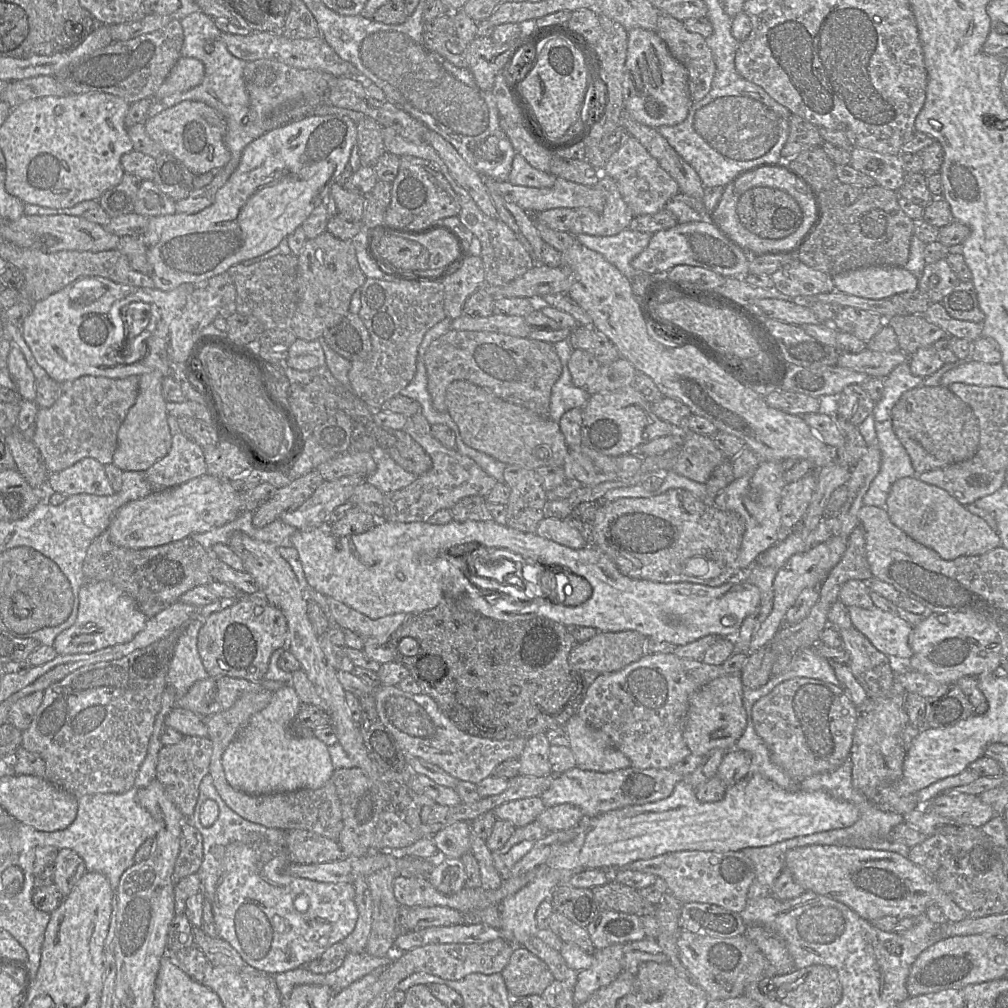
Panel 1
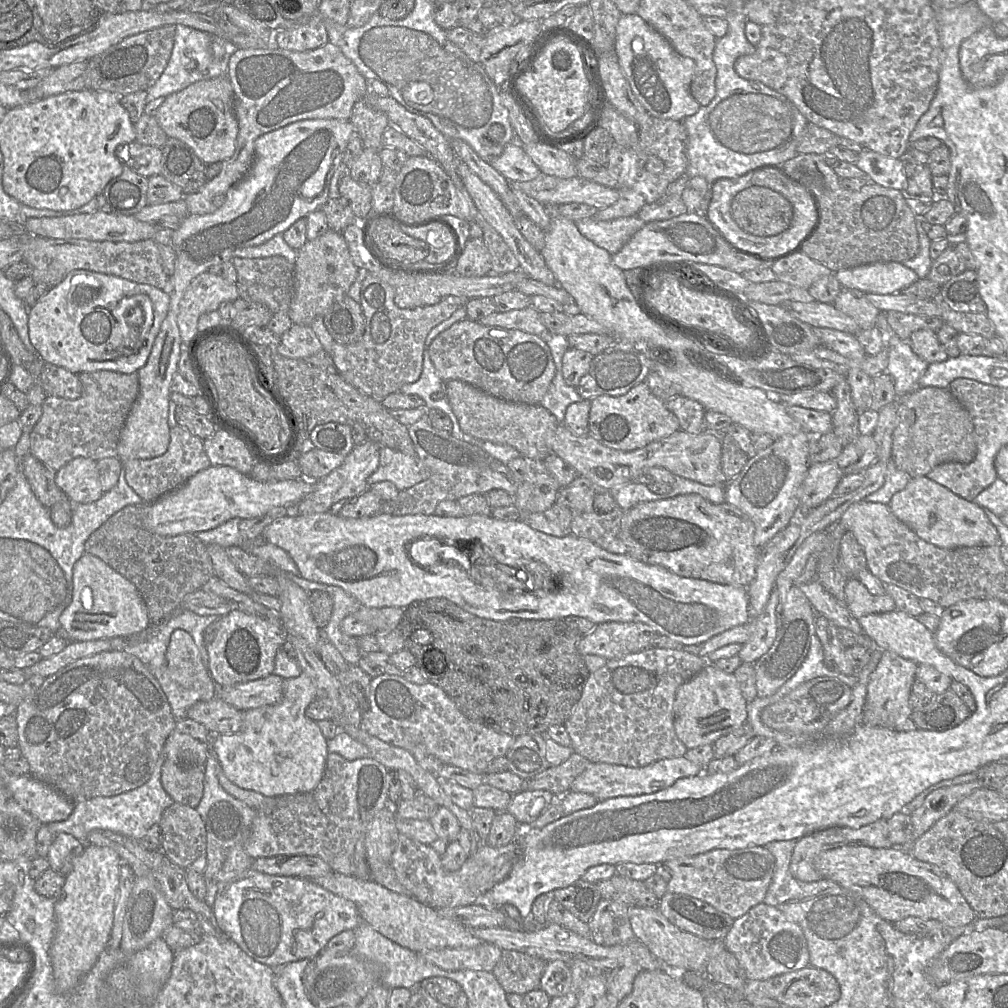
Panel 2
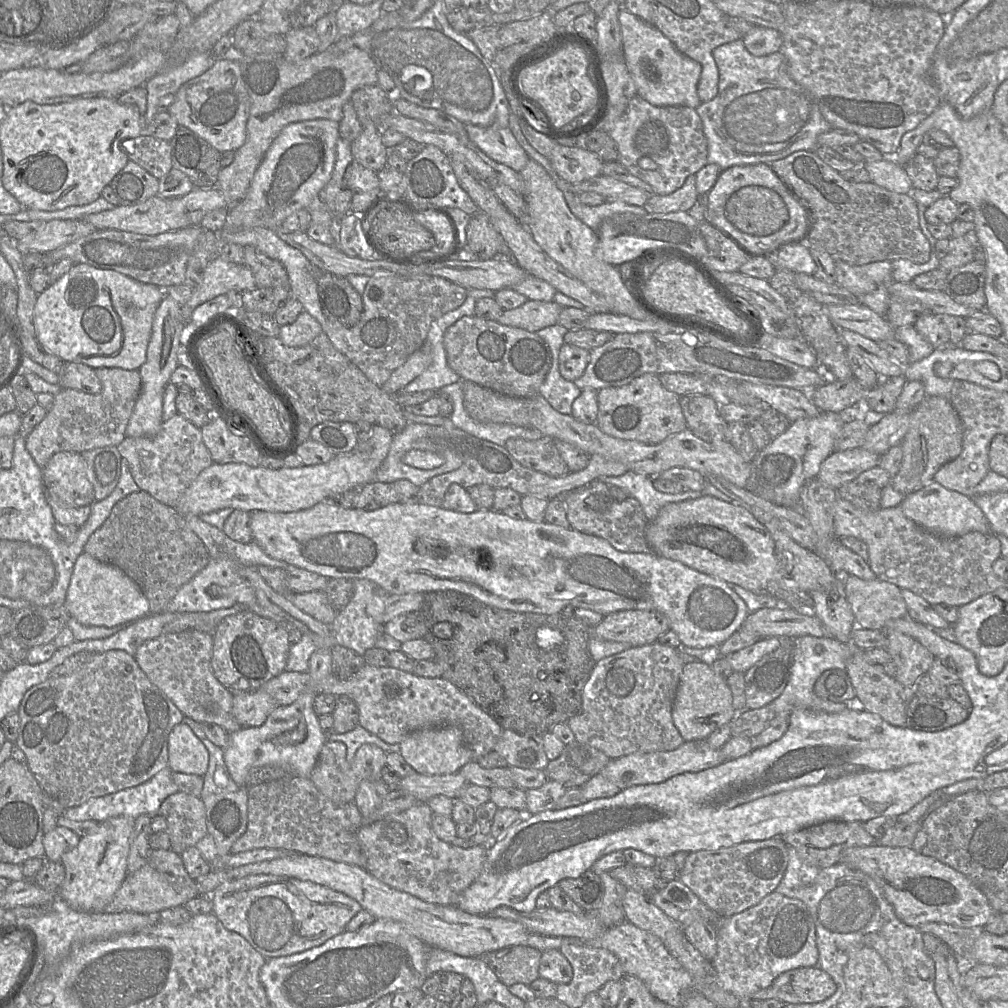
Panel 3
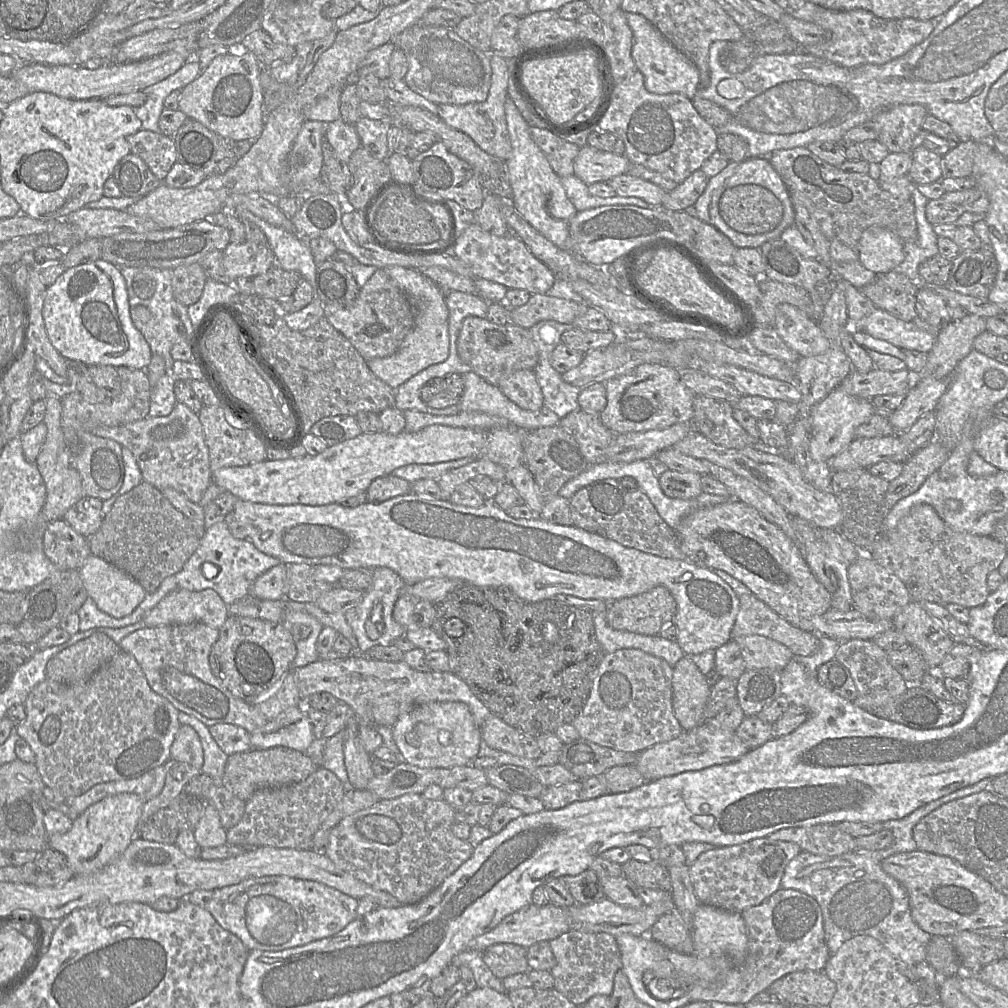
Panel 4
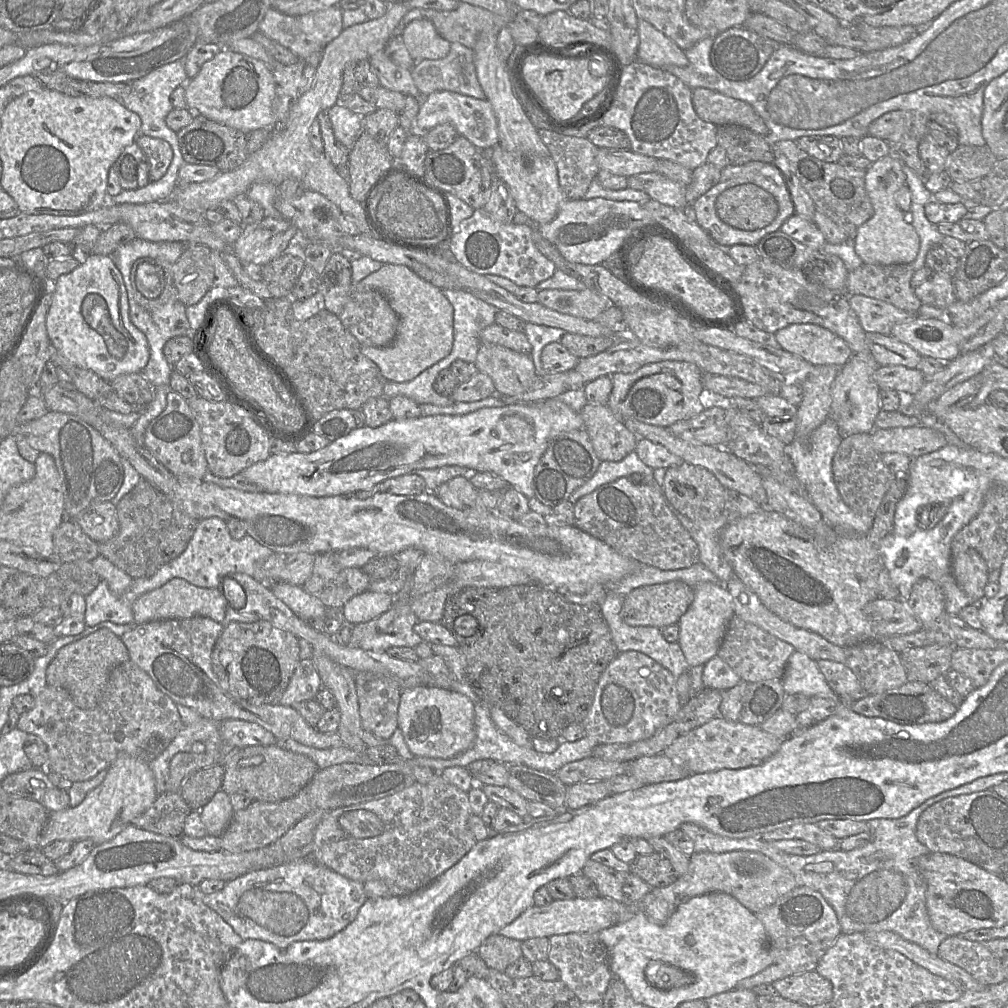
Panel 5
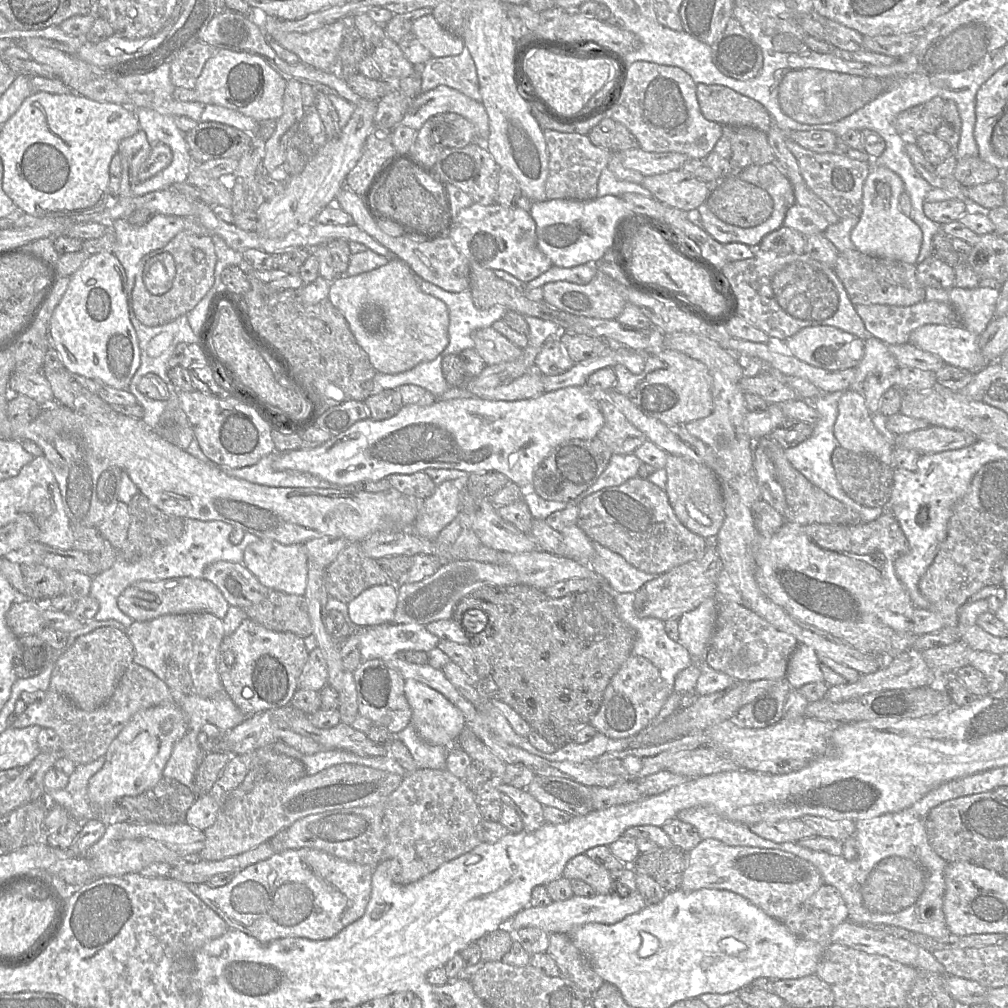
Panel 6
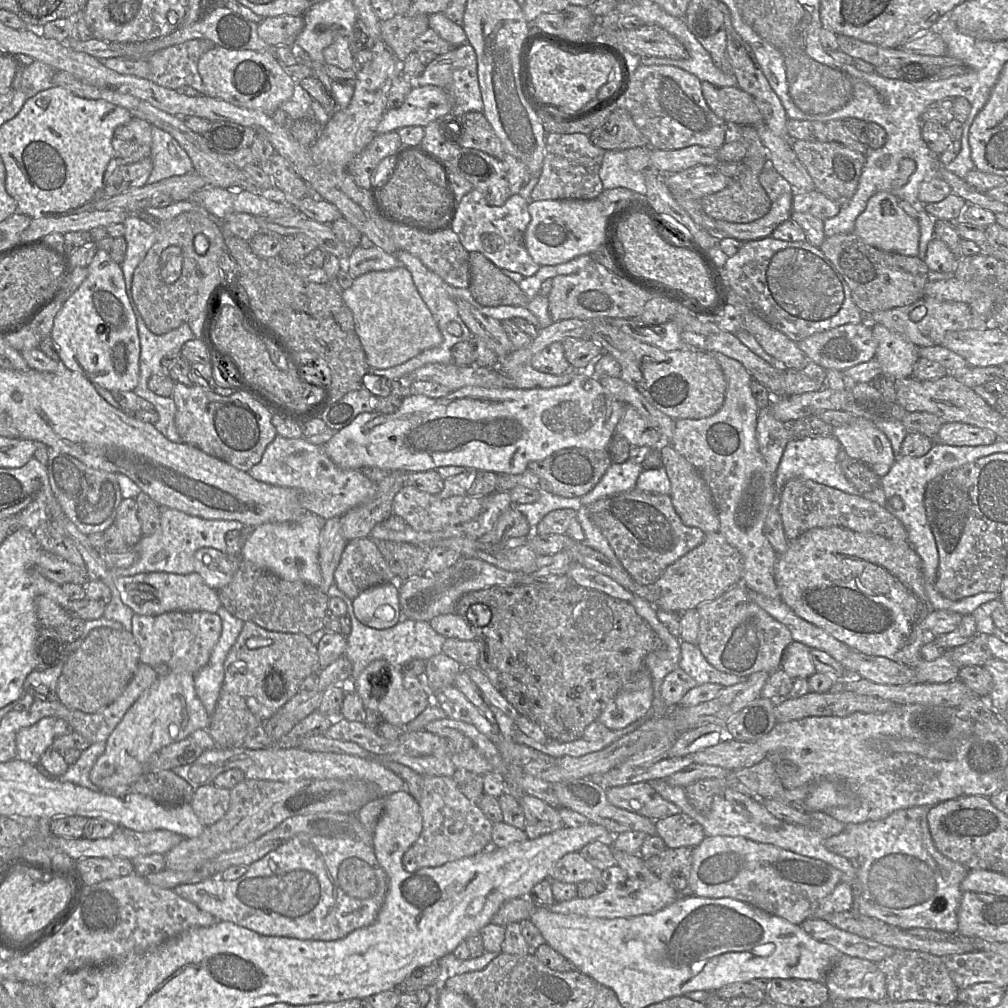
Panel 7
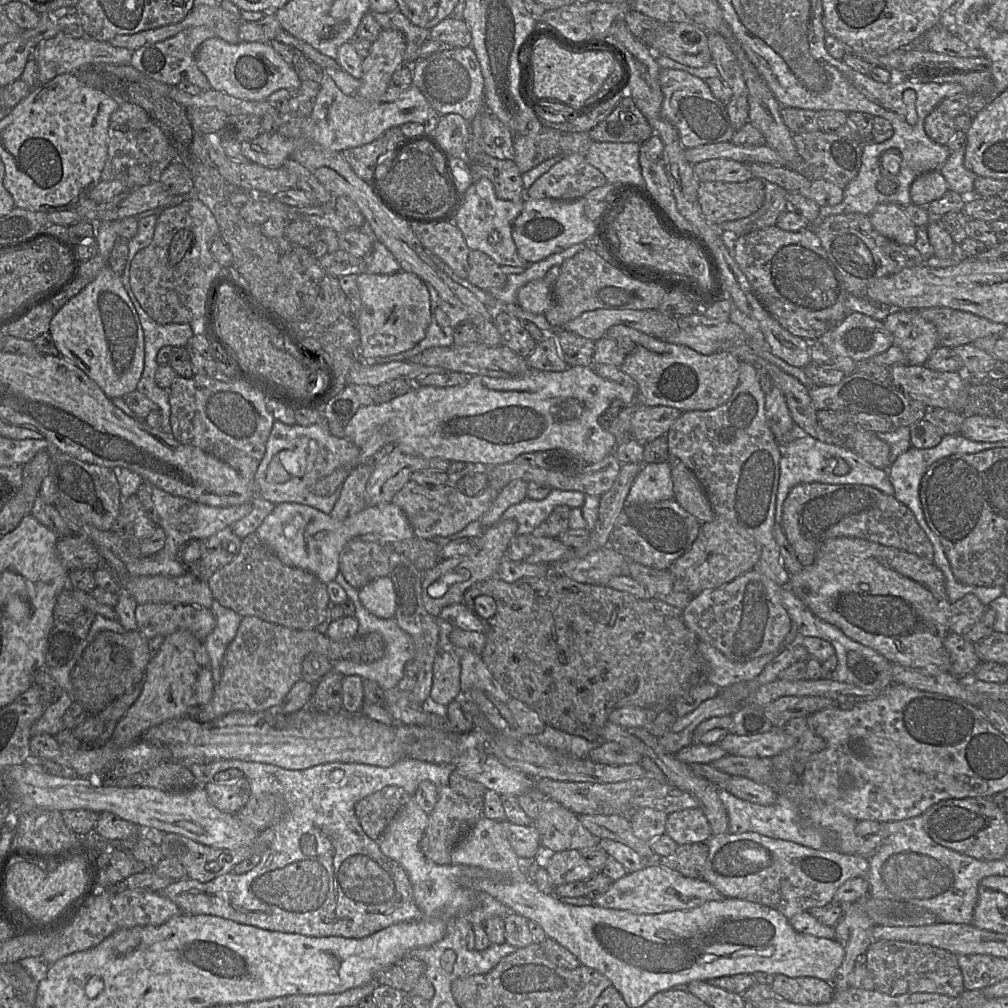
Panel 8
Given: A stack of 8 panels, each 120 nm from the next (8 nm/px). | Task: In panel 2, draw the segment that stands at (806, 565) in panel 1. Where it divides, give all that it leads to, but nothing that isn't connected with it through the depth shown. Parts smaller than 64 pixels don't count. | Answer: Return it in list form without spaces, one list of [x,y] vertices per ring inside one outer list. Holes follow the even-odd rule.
[[[773,589],[764,611],[750,619],[751,636],[737,654],[742,663],[755,663],[772,646],[776,638],[776,607],[779,603],[778,591]]]

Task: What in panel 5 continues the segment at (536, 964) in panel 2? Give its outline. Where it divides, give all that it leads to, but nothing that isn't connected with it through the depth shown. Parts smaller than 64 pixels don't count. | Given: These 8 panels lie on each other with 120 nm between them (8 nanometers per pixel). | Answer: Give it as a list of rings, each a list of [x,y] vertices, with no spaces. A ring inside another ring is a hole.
[[[497,933],[486,938],[476,953],[489,968],[504,972],[509,965],[523,956],[521,943],[520,940]]]

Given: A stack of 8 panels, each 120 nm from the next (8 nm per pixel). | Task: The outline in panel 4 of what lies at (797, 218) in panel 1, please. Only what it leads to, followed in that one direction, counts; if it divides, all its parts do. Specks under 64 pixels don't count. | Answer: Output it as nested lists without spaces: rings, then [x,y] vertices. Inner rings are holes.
[[[757,184],[727,188],[719,199],[723,220],[744,234],[762,234],[775,229],[783,212],[781,201],[769,189]]]

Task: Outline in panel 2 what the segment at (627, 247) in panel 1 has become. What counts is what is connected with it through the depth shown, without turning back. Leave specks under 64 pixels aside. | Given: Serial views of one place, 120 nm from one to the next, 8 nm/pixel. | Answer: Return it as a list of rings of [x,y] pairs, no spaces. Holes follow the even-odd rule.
[[[637,215],[601,221],[592,217],[576,222],[579,232],[612,256],[646,223]]]

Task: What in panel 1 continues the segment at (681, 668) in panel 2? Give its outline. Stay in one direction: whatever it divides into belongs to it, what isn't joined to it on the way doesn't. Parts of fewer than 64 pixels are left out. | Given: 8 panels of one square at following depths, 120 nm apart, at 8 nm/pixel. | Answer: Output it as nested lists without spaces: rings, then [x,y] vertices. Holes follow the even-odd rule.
[[[646,653],[638,661],[619,671],[600,674],[587,687],[585,698],[576,714],[590,727],[607,734],[613,745],[629,758],[630,767],[670,769],[691,754],[683,738],[691,695],[703,685],[725,674],[727,672],[721,665],[679,658],[674,653]]]

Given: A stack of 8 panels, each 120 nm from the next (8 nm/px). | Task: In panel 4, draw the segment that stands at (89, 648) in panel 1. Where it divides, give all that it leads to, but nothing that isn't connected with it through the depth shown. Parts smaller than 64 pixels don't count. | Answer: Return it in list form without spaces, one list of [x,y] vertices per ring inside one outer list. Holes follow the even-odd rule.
[[[93,554],[79,572],[88,596],[101,611],[115,618],[132,613],[147,594],[143,586],[125,571]]]

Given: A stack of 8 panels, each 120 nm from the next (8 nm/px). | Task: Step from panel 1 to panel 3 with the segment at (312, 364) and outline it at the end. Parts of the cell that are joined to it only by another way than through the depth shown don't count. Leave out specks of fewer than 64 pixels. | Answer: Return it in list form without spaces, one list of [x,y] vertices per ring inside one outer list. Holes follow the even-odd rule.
[[[302,311],[293,323],[280,326],[278,337],[286,346],[300,347],[322,332],[319,322],[308,312]]]

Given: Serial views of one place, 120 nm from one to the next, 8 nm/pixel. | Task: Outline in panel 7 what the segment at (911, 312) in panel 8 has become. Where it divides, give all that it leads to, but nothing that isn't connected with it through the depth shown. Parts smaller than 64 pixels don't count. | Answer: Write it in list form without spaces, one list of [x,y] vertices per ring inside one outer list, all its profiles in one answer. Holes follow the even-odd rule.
[[[872,324],[871,329],[877,343],[874,358],[881,372],[893,380],[910,377],[919,359],[919,347],[881,324]]]

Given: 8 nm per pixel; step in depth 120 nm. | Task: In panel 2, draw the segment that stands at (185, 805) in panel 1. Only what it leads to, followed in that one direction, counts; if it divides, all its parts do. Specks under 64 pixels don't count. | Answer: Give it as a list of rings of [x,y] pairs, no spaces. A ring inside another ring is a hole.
[[[170,760],[162,766],[161,783],[174,802],[197,808],[204,793],[205,765],[184,768]]]

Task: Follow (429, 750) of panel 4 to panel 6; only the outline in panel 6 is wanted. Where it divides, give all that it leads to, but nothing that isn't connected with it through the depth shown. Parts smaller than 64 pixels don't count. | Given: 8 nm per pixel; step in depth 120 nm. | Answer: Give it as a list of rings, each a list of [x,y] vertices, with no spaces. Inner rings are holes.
[[[414,679],[405,680],[405,695],[412,709],[411,724],[427,743],[450,748],[466,728],[462,712],[445,696]]]

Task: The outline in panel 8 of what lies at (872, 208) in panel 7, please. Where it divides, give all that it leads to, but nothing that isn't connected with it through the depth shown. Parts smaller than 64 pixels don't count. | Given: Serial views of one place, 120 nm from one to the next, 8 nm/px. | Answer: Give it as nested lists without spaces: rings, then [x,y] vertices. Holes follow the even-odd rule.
[[[882,203],[873,209],[869,218],[873,228],[886,238],[901,245],[915,245],[917,227],[905,213],[904,207],[895,203]]]

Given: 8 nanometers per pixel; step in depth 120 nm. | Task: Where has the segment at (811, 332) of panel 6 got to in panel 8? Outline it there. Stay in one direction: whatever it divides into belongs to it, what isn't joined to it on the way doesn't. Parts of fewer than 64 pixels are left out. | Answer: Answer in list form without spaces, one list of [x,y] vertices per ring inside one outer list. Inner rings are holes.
[[[849,312],[838,325],[817,340],[831,353],[850,357],[857,363],[886,351],[894,344],[893,335],[886,329],[883,321],[875,320],[859,312]]]

